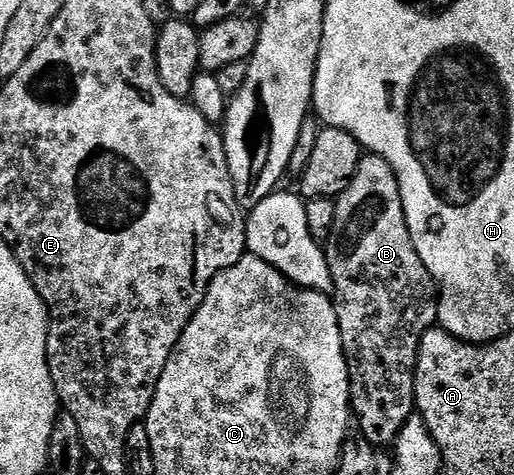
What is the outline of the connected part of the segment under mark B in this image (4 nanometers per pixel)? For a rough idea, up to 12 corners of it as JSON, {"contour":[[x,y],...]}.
{"contour":[[363,154],[324,250],[361,438],[416,411],[438,318],[398,178]]}

